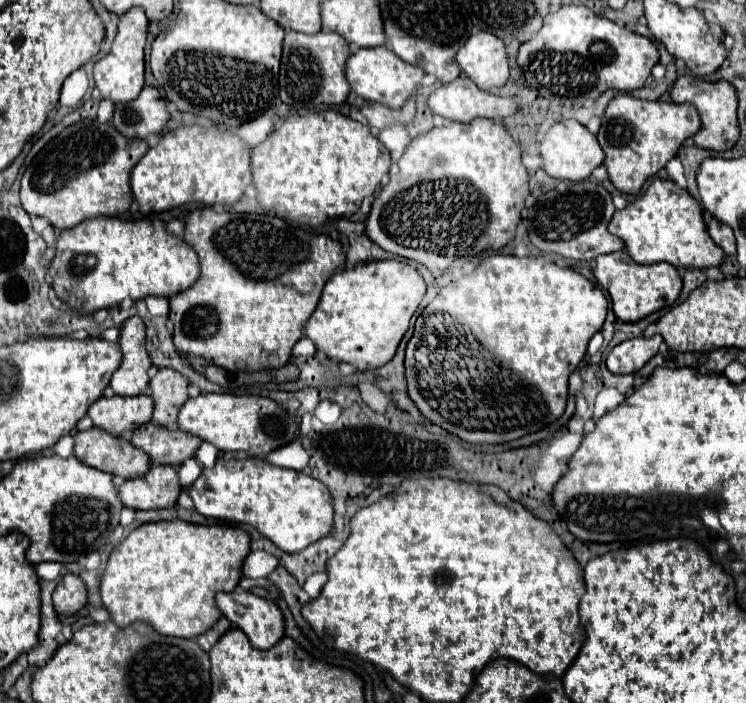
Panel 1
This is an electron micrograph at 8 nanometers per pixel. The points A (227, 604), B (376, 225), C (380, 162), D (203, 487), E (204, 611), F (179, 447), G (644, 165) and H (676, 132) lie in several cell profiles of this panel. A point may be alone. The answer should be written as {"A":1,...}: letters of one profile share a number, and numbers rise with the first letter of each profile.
{"A":1,"B":2,"C":3,"D":4,"E":5,"F":6,"G":7,"H":7}

